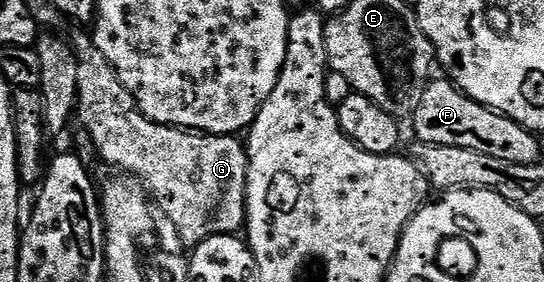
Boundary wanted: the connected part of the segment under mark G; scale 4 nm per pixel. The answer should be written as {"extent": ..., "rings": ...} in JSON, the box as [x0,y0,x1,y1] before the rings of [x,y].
{"extent":[70,32,248,243],"rings":[[[87,32],[71,38],[70,44],[78,59],[78,99],[76,113],[84,124],[88,137],[100,157],[121,174],[135,177],[148,190],[184,241],[199,243],[223,233],[236,235],[246,225],[246,183],[248,182],[248,151],[245,142],[236,135],[217,135],[178,129],[175,125],[160,125],[140,110],[132,92],[118,79],[118,71],[110,67],[106,55],[98,51]]]}

